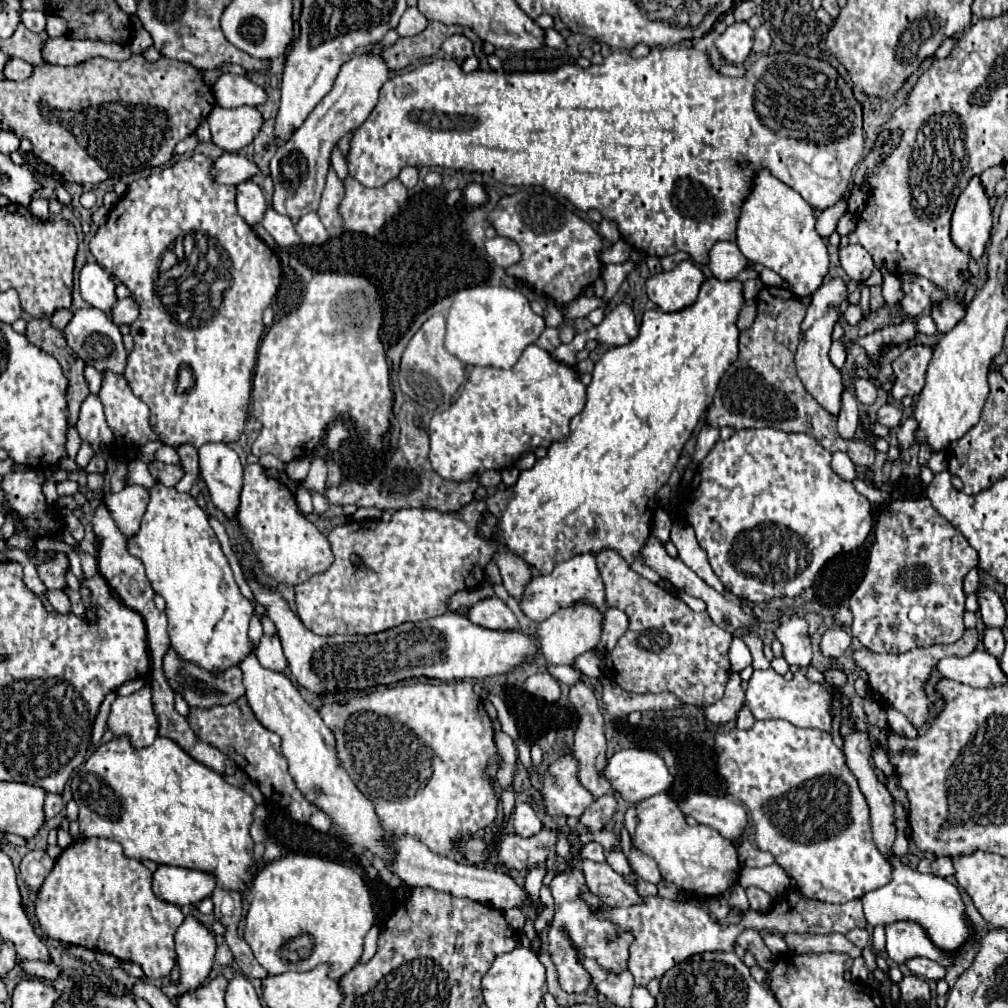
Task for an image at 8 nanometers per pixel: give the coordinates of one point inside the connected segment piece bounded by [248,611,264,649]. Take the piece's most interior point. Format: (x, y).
(255, 632)

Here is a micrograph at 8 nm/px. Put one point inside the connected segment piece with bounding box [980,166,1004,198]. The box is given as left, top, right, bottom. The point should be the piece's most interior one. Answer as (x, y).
(989, 178)

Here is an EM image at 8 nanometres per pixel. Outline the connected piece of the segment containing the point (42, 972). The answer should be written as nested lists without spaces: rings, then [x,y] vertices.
[[[22,960],[20,966],[22,966],[22,970],[28,976],[44,978],[44,980],[56,980],[62,974],[62,968],[56,966],[54,962],[30,962],[30,960]]]

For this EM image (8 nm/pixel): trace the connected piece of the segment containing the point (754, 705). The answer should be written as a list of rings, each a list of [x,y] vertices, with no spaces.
[[[772,668],[754,670],[754,674],[748,682],[746,702],[748,702],[756,720],[782,718],[782,720],[788,720],[800,728],[818,728],[818,730],[832,732],[832,712],[828,706],[830,698],[820,684],[806,680],[804,670],[798,670],[792,680],[786,680],[784,676],[780,676]]]

